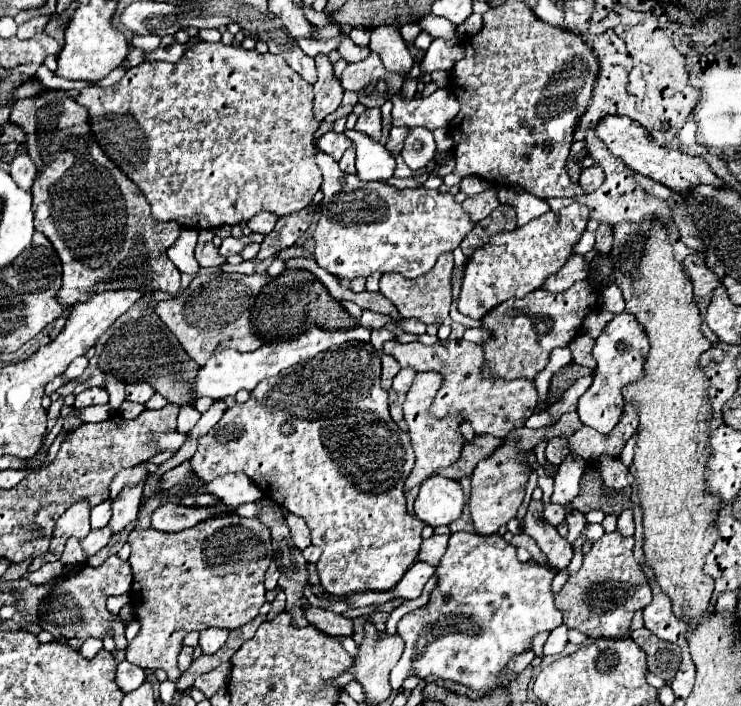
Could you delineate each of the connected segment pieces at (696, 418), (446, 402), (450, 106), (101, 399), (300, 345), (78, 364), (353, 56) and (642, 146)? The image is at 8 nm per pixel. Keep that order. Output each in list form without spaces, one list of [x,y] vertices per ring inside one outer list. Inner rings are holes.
[[[658,221],[642,223],[622,223],[614,225],[614,243],[610,251],[614,283],[620,287],[626,301],[626,313],[632,313],[636,321],[644,327],[650,351],[648,361],[644,363],[644,375],[622,387],[624,403],[636,403],[640,417],[640,431],[634,449],[634,479],[638,483],[638,499],[642,507],[642,525],[644,525],[644,557],[646,565],[654,571],[656,583],[670,597],[672,611],[678,619],[686,621],[690,627],[696,627],[706,609],[710,595],[714,591],[714,579],[702,573],[704,557],[712,549],[718,531],[712,523],[712,509],[718,507],[718,497],[706,493],[704,489],[704,463],[706,463],[706,437],[708,437],[708,419],[710,405],[704,393],[704,373],[698,369],[698,357],[710,347],[710,341],[704,339],[700,331],[700,313],[692,299],[692,285],[686,277],[682,263],[674,261],[668,233]]]
[[[446,339],[426,347],[422,343],[386,341],[382,351],[386,355],[392,355],[400,363],[400,367],[410,367],[414,371],[436,371],[442,375],[444,381],[434,397],[434,403],[430,405],[430,415],[436,419],[462,415],[462,421],[470,423],[476,433],[490,433],[494,437],[504,439],[506,433],[510,433],[514,427],[522,427],[536,409],[538,397],[532,381],[492,381],[488,375],[480,373],[484,357],[482,347],[478,343],[470,343],[464,339]]]
[[[440,88],[427,98],[408,101],[402,93],[396,93],[392,99],[392,119],[394,125],[408,125],[408,127],[426,127],[430,131],[438,127],[446,127],[458,113],[460,105],[450,89]],[[446,93],[446,101],[444,101]]]
[[[90,387],[76,395],[74,407],[90,407],[90,405],[104,405],[108,403],[108,393],[104,387]]]
[[[312,327],[312,329],[308,329],[308,333],[302,333],[294,341],[280,341],[280,343],[262,345],[260,349],[256,349],[252,353],[240,353],[240,351],[224,349],[222,353],[214,355],[204,367],[198,369],[198,375],[194,379],[192,397],[196,397],[196,399],[200,399],[200,397],[224,399],[228,395],[236,395],[240,389],[252,391],[262,379],[274,377],[280,371],[288,369],[290,365],[296,365],[304,359],[310,359],[310,357],[318,355],[320,351],[326,351],[334,345],[342,345],[344,341],[370,341],[370,329],[356,327],[356,329],[350,329],[350,331],[324,331],[324,329]]]
[[[82,355],[82,357],[76,357],[66,369],[64,369],[64,373],[62,373],[62,377],[68,377],[68,379],[76,379],[76,377],[80,377],[82,375],[82,371],[86,369],[86,365],[88,365],[88,359]]]
[[[338,35],[338,39],[340,39],[340,45],[338,45],[338,53],[340,53],[340,57],[344,59],[344,61],[348,61],[348,63],[356,63],[356,61],[362,61],[362,59],[366,59],[368,55],[370,55],[370,49],[368,47],[360,47],[360,45],[356,45],[348,35]]]
[[[606,115],[598,121],[596,125],[596,135],[606,143],[606,147],[610,149],[610,153],[618,159],[622,159],[622,163],[626,163],[630,169],[634,169],[636,173],[642,173],[674,191],[684,193],[688,187],[694,185],[714,185],[714,187],[722,187],[722,181],[708,169],[708,165],[692,155],[686,155],[678,149],[666,149],[660,147],[652,135],[636,121],[632,121],[630,117],[622,117],[622,115]]]

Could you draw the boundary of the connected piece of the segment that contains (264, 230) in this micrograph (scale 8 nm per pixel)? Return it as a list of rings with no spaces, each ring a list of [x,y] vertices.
[[[258,213],[256,217],[252,217],[248,221],[248,227],[254,231],[254,233],[262,233],[262,235],[268,235],[274,225],[276,225],[276,215],[274,213]]]

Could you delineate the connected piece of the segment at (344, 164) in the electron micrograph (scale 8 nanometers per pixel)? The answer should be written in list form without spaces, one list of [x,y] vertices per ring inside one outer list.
[[[350,147],[344,155],[342,155],[342,159],[340,159],[340,169],[342,171],[346,171],[346,173],[356,173],[356,167],[354,167],[354,147]]]

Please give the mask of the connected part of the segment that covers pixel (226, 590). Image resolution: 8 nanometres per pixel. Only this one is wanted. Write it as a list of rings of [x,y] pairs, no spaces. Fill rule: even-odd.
[[[230,513],[226,517],[206,519],[178,533],[134,529],[128,537],[128,543],[132,545],[130,565],[134,573],[130,603],[142,629],[130,641],[126,659],[142,669],[164,669],[168,673],[168,679],[176,681],[180,677],[176,657],[182,649],[182,639],[186,637],[186,633],[204,631],[208,627],[236,629],[252,621],[264,603],[264,573],[268,569],[268,563],[272,561],[274,551],[270,529],[258,519],[244,519],[236,513]]]

